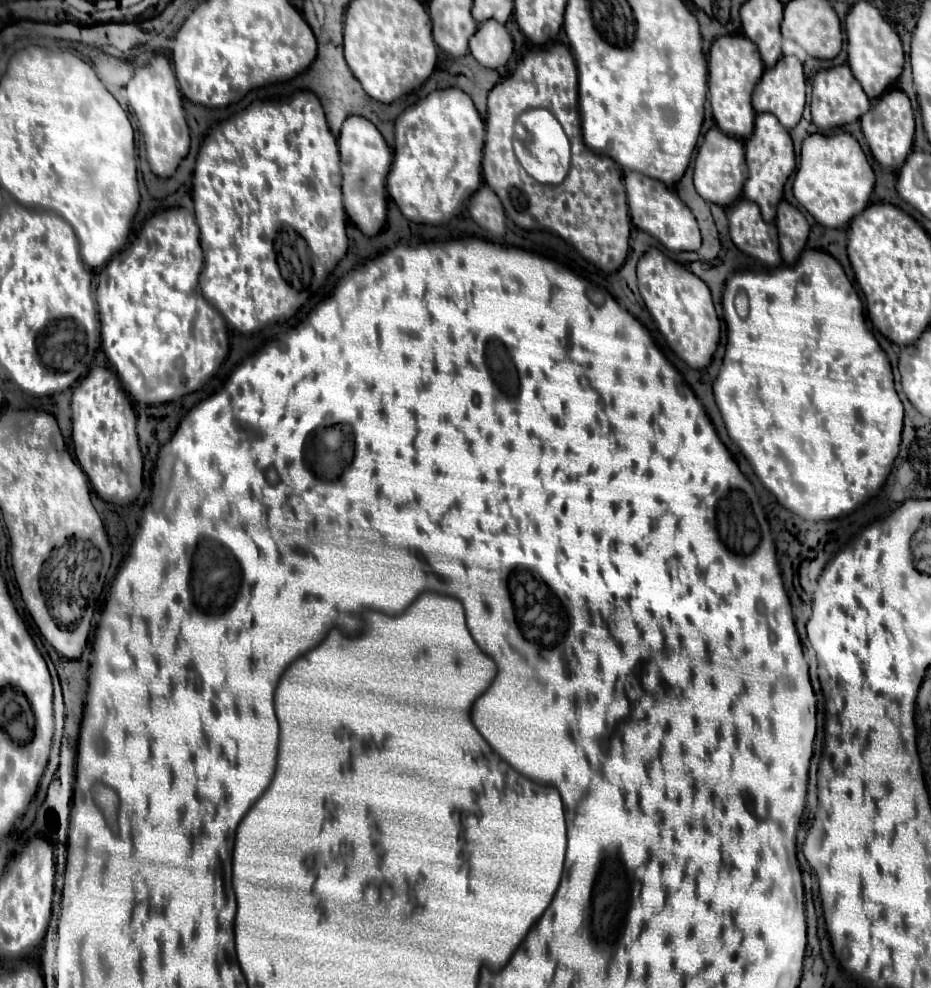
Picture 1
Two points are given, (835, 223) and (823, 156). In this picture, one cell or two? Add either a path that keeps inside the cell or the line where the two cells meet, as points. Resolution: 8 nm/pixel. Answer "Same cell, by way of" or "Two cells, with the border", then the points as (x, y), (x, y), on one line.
Same cell, by way of (839, 221), (840, 198), (823, 188)

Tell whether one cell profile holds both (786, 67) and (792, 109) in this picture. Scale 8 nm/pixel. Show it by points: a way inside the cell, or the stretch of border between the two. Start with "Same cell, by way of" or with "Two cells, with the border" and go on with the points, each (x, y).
Same cell, by way of (792, 88)

